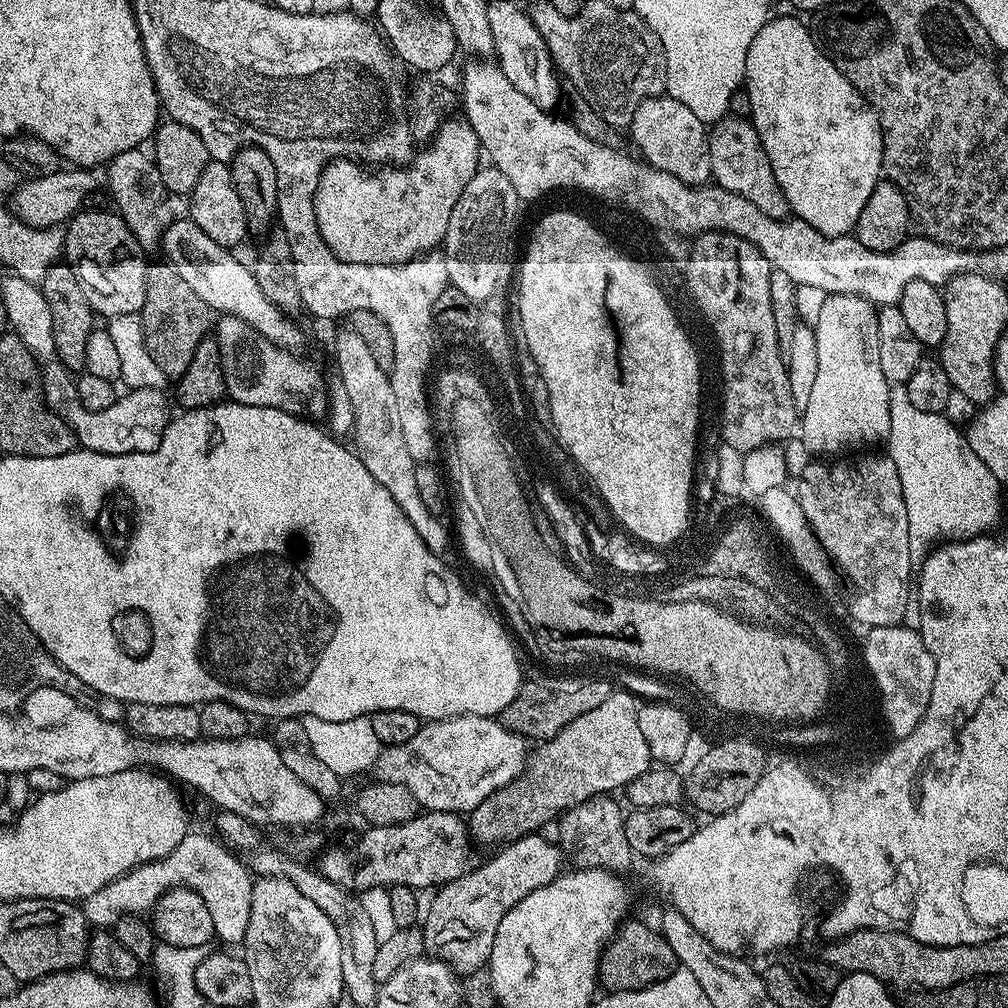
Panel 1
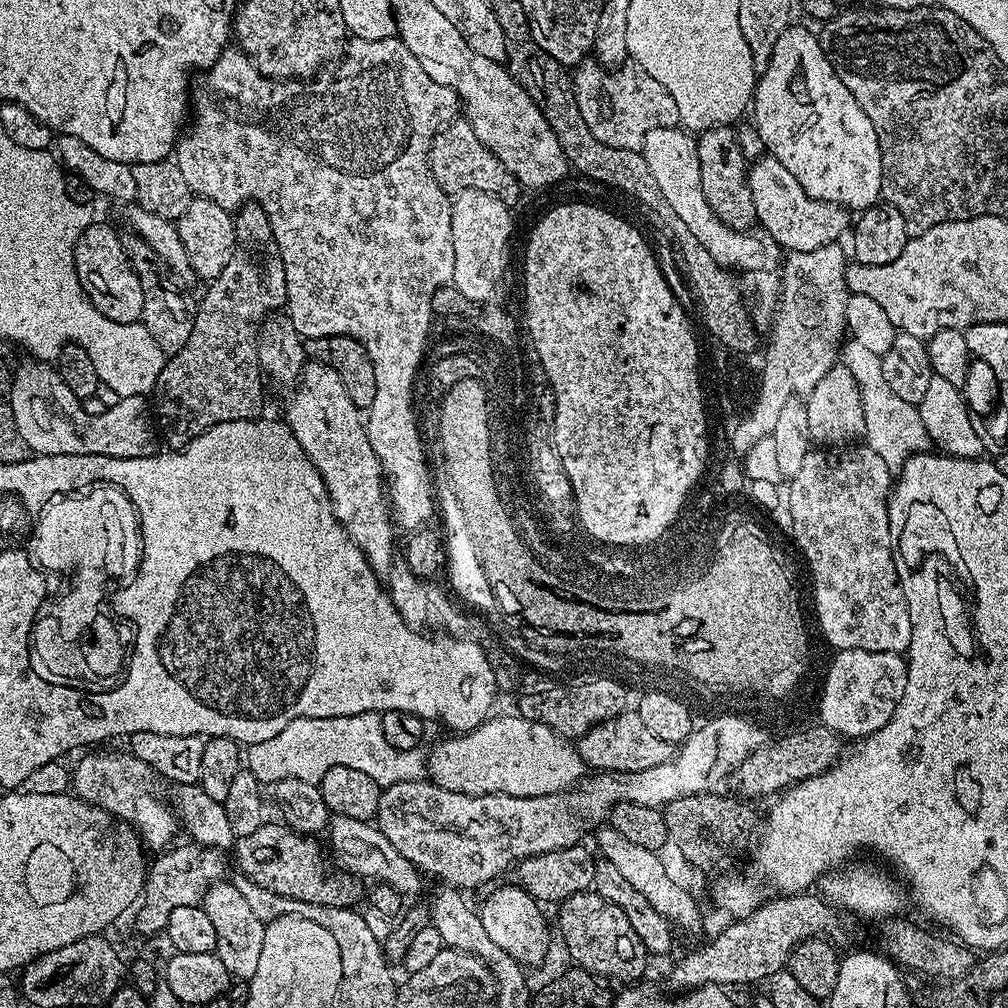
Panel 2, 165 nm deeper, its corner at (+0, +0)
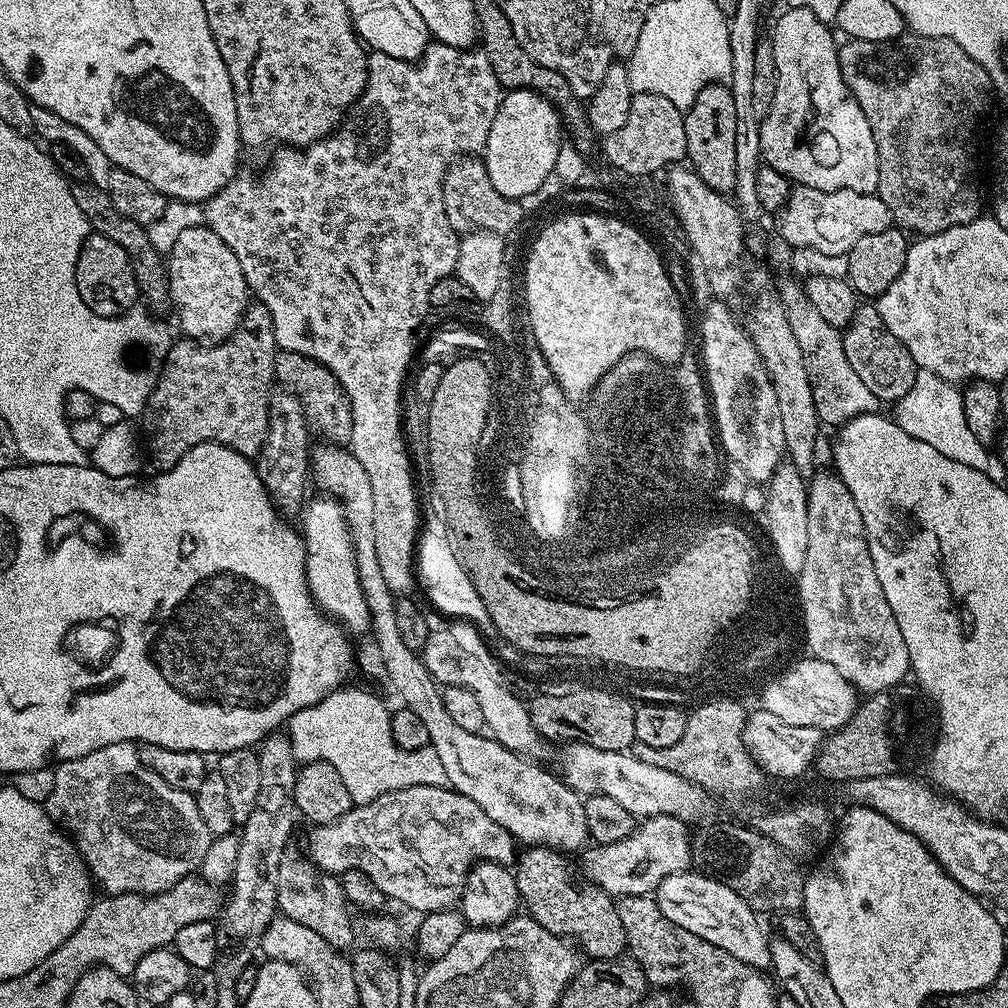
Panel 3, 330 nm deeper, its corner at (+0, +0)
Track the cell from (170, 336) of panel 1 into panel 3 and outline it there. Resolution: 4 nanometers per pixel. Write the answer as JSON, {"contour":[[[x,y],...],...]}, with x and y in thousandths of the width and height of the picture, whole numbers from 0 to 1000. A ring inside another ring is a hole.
{"contour":[[[90,181],[82,182],[79,184],[76,182],[72,186],[71,191],[73,192],[73,200],[77,200],[77,208],[81,208],[81,212],[87,218],[88,227],[94,233],[104,234],[113,240],[117,240],[121,244],[121,248],[125,248],[142,301],[152,311],[160,312],[159,310],[165,309],[171,302],[171,293],[167,291],[167,263],[164,255],[149,240],[146,225],[125,216],[125,212],[117,212],[117,208],[113,208],[104,188],[98,187],[96,183]]]}

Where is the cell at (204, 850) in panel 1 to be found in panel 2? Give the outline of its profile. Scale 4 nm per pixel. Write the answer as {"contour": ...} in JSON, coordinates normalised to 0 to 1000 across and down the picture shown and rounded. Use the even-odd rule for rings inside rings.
{"contour":[[[226,873],[214,874],[203,882],[200,899],[211,916],[214,943],[213,948],[224,959],[226,966],[231,971],[238,971],[245,974],[256,962],[257,947],[260,946],[260,939],[263,934],[263,914],[253,910],[244,895],[241,882],[232,879]]]}

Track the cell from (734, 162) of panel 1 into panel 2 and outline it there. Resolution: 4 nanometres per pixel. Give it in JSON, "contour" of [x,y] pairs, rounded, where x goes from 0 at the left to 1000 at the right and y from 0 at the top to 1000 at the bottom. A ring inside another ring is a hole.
{"contour":[[[756,154],[745,160],[740,172],[753,225],[758,225],[757,229],[775,247],[782,250],[812,248],[813,245],[832,239],[832,234],[842,229],[842,207],[804,196],[804,192],[792,185],[792,177],[788,177],[788,173],[784,173],[784,169],[780,169],[772,157]]]}

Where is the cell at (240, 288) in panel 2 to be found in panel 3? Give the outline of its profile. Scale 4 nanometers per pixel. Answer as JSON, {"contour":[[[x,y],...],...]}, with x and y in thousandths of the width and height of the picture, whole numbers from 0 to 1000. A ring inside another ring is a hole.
{"contour":[[[257,300],[247,301],[246,305],[242,307],[241,313],[238,314],[238,322],[220,338],[210,339],[205,343],[189,335],[179,335],[176,341],[174,338],[167,346],[159,370],[155,372],[155,381],[151,385],[151,390],[147,392],[147,398],[143,401],[141,410],[143,429],[147,432],[148,442],[151,443],[151,460],[155,463],[155,466],[168,468],[184,448],[188,448],[189,444],[197,440],[223,440],[226,444],[239,448],[244,453],[253,453],[260,444],[265,431],[266,396],[272,388],[272,374],[274,371],[272,359],[274,358],[275,348],[274,336],[272,335],[272,319],[268,315],[268,308]]]}

